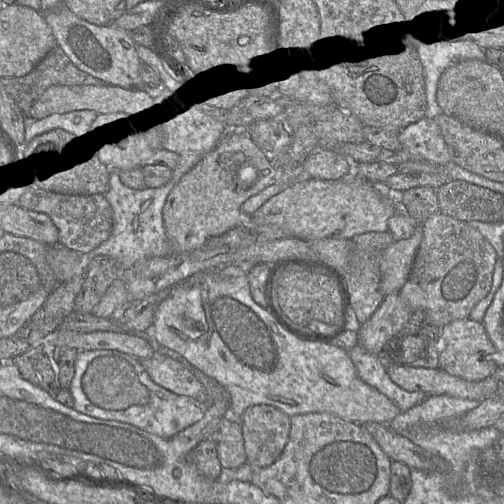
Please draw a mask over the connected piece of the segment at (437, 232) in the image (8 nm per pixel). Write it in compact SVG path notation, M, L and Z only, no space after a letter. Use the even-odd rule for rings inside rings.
M440 211L422 224L423 232L409 278L399 291L411 312L426 311L432 324L442 327L469 318L472 309L489 293L497 254L475 228Z

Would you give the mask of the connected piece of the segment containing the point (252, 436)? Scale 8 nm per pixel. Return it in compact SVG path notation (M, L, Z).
M258 404L244 412L240 424L252 470L273 464L287 444L291 417L276 407Z

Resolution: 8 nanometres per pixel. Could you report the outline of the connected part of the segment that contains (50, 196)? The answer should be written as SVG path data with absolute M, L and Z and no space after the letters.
M25 187L20 206L48 215L59 232L59 244L82 254L88 254L108 239L113 228L113 211L104 194L64 195Z

